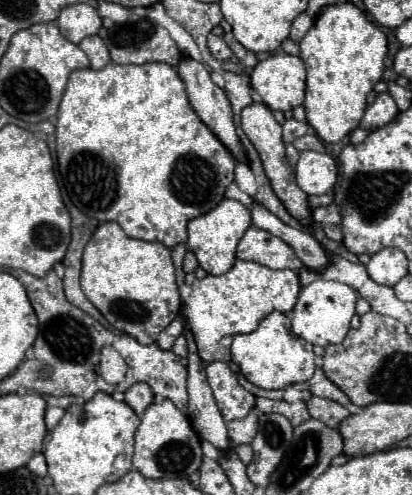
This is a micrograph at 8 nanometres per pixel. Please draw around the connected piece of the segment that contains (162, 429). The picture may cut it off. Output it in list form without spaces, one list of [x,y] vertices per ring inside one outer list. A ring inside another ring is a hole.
[[[160,399],[144,411],[140,425],[136,429],[136,447],[132,465],[144,477],[150,479],[174,479],[174,477],[188,479],[192,473],[200,469],[202,465],[200,439],[190,427],[190,421],[178,411],[178,407],[170,399]],[[144,449],[150,453],[144,453]]]

